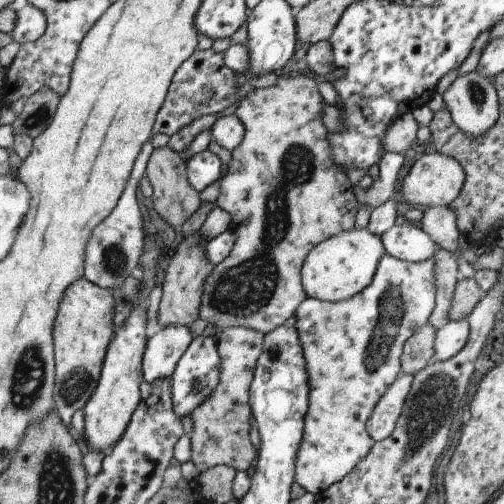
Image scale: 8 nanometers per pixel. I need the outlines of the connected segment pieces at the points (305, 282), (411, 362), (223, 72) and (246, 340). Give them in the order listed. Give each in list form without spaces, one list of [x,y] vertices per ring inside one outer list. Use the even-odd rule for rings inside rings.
[[[352,228],[336,237],[328,238],[316,244],[307,253],[300,268],[300,281],[305,296],[316,298],[320,301],[339,302],[359,294],[371,282],[377,263],[383,256],[383,253],[384,248],[382,247],[380,237],[370,234],[365,228],[360,230]]]
[[[428,324],[415,329],[403,343],[400,354],[400,372],[414,376],[434,361],[434,338],[436,330]]]
[[[212,47],[201,50],[195,49],[177,68],[172,76],[164,101],[154,118],[152,132],[162,132],[171,136],[182,126],[187,126],[195,118],[205,114],[217,114],[229,108],[237,100],[235,78],[238,72],[227,68],[223,62],[223,51],[216,52]]]
[[[231,327],[219,330],[216,335],[216,349],[220,356],[220,375],[216,388],[212,393],[192,412],[194,422],[193,431],[188,434],[191,438],[190,461],[195,465],[197,471],[204,471],[215,465],[227,465],[234,468],[236,472],[244,472],[253,466],[256,460],[256,448],[249,441],[249,422],[253,415],[249,406],[249,385],[252,381],[254,368],[259,358],[262,342],[266,334],[250,328]]]

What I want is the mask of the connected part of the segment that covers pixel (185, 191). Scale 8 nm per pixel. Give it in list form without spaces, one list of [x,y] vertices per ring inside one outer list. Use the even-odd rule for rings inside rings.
[[[167,146],[152,150],[144,174],[151,183],[153,208],[169,226],[181,226],[197,210],[201,201],[198,192],[188,183],[186,164],[179,154]]]

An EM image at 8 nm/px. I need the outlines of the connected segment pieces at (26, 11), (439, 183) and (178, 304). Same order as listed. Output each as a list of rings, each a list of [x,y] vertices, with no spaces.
[[[27,3],[16,11],[15,26],[10,36],[17,44],[32,43],[45,32],[45,29],[46,22],[43,13]]]
[[[435,152],[432,154],[422,155],[415,159],[415,162],[397,188],[397,195],[400,200],[413,206],[429,207],[447,207],[448,204],[455,200],[459,194],[464,181],[464,172],[461,165],[451,157]]]
[[[199,230],[184,236],[178,242],[162,280],[162,295],[156,320],[161,326],[183,325],[188,327],[197,318],[203,292],[203,283],[211,269],[215,266],[204,255],[204,247],[207,242],[209,241],[201,236]]]

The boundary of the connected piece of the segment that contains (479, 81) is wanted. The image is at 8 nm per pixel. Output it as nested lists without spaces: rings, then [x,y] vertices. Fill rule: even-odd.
[[[470,71],[456,77],[442,93],[442,104],[455,123],[455,126],[471,137],[483,137],[495,124],[500,111],[496,90],[489,78]]]

